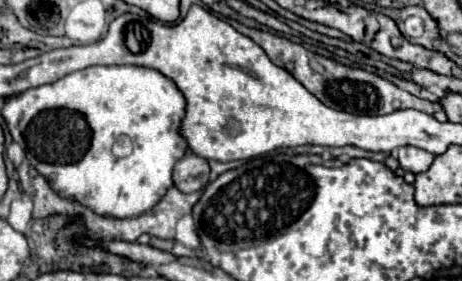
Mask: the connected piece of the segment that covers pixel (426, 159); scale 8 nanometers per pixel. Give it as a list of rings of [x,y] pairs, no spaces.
[[[413,146],[399,148],[399,152],[397,152],[399,166],[401,166],[405,172],[413,172],[413,174],[425,172],[425,170],[431,166],[433,158],[435,158],[435,156],[433,156],[431,152],[425,152],[425,150],[413,148]]]

